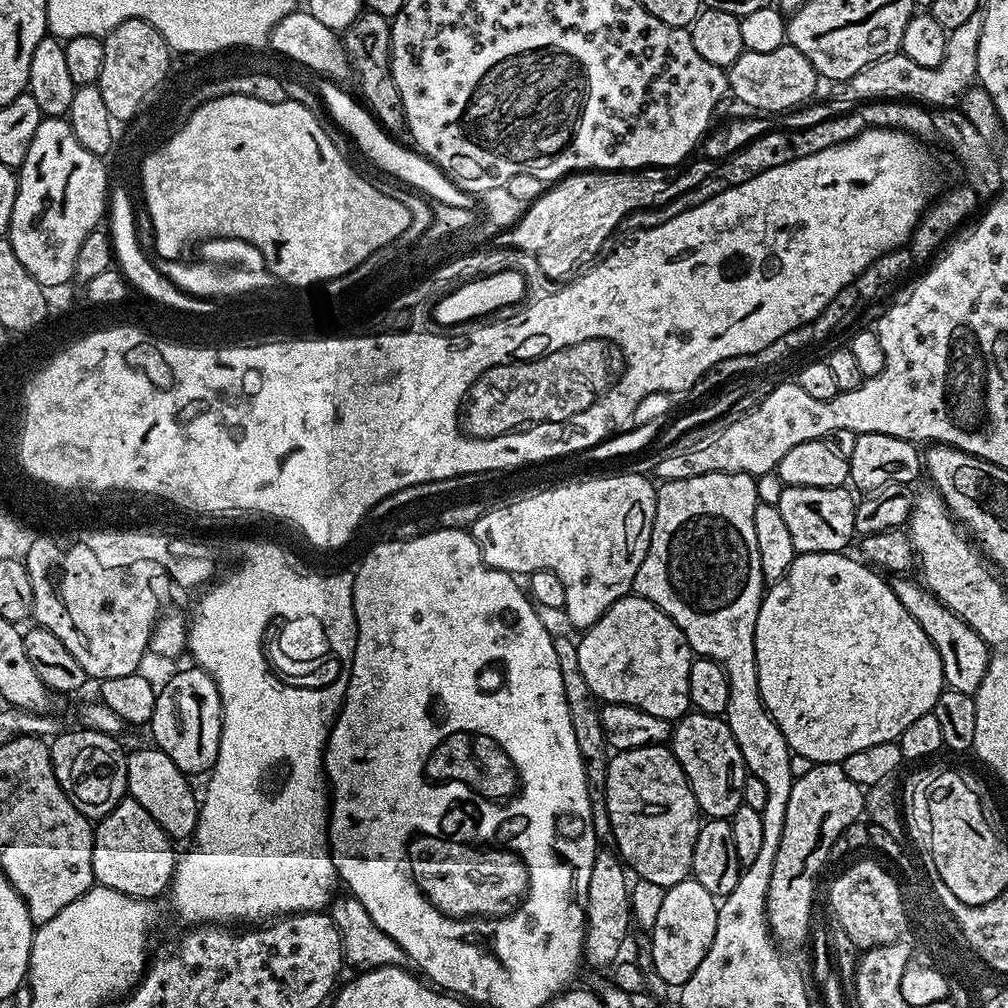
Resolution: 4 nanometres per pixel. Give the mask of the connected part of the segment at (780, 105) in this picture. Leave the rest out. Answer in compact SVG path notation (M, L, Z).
M785 43L778 50L766 54L745 50L731 66L727 68L728 90L737 96L748 108L757 108L760 112L780 112L787 114L813 99L818 77L810 58L802 54L793 44Z

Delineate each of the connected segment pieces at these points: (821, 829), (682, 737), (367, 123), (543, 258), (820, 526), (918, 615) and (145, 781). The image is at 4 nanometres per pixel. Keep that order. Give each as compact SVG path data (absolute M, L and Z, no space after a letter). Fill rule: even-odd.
M812 764L792 781L790 802L786 802L786 826L782 826L782 842L778 842L778 858L774 858L774 874L770 874L770 890L766 898L768 928L772 939L785 949L796 948L809 939L813 931L812 899L816 896L816 879L841 836L851 823L859 821L865 811L864 792L850 778L846 778L840 764Z
M695 710L675 721L670 737L670 747L678 766L690 782L690 790L698 802L701 813L713 820L728 820L738 811L744 799L742 786L746 769L742 750L730 734L730 726L724 716L711 716Z
M322 78L317 81L318 94L335 124L346 132L356 144L357 148L378 168L390 178L410 187L413 191L424 195L433 203L457 208L474 210L478 204L477 197L471 192L464 192L435 163L421 155L419 151L406 148L395 137L389 135L367 107L354 96L353 98L339 83Z
M658 168L589 170L571 173L564 179L555 181L534 203L527 205L521 211L516 223L499 233L501 235L499 243L530 254L530 258L534 258L534 262L542 266L542 274L546 274L553 282L563 281L577 270L583 269L589 262L595 261L605 251L604 243L611 238L612 231L619 224L623 225L627 221L628 215L653 207L665 195L663 192L668 180L664 176L667 175Z
M784 486L778 498L776 509L794 541L794 550L801 552L844 552L852 536L857 535L857 497L848 493L847 487L826 486Z
M904 574L897 575L891 581L894 594L898 594L898 602L910 610L910 618L926 630L926 638L934 642L938 654L942 658L942 670L944 671L944 682L947 687L959 692L975 693L978 686L982 686L982 678L988 669L990 659L990 646L981 636L971 628L965 620L958 618L944 605L929 588L924 587L919 579L907 580Z
M147 746L148 748L140 748L137 752L129 751L127 753L128 765L126 766L126 782L128 783L128 796L138 802L138 806L142 806L142 810L146 810L146 814L150 814L150 818L154 818L154 822L158 822L158 826L162 826L162 830L166 835L171 836L173 841L187 841L189 837L196 831L196 823L198 822L198 814L200 813L200 801L198 792L192 789L189 777L182 770L178 770L178 766L174 766L174 762L170 762L170 758L166 758L166 754L161 748L155 746Z

